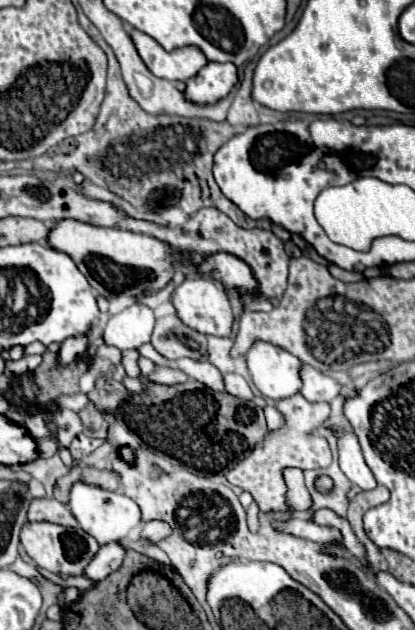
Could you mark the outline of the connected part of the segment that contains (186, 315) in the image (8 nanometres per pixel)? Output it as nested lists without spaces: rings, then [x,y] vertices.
[[[202,276],[184,278],[184,282],[174,288],[172,304],[176,308],[178,318],[192,330],[198,330],[200,334],[212,334],[212,336],[230,336],[230,326],[232,326],[234,314],[230,308],[228,294],[218,282],[214,282],[210,278],[202,278]]]

